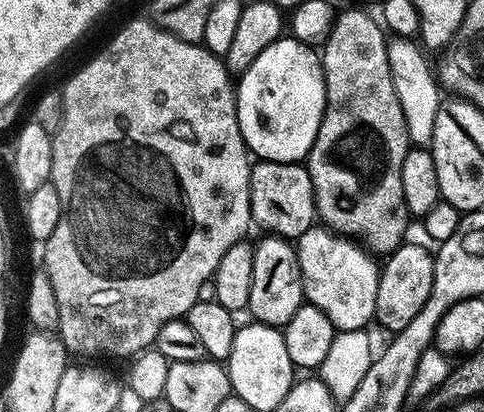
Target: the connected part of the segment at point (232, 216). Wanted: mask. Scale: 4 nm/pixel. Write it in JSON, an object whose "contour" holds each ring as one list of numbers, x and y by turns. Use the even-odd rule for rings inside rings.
{"contour":[[154,18,131,19,67,84,61,87,64,113,60,127,53,132,53,163,51,184,61,197,63,216,57,221,57,229,42,244,42,259,57,297,57,317,59,339,75,355,112,355,119,359,122,355,135,357,154,344,157,333,174,319,182,319,194,303,204,294,203,286,212,282,221,257,233,249,233,245,248,238,247,230,252,230,251,218,251,177,253,156,247,149,247,142,237,121,235,104,236,84,232,72,220,56,199,43,190,43,177,37,171,31,159,26]]}

